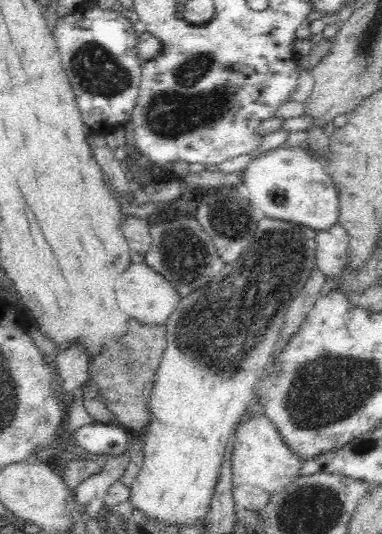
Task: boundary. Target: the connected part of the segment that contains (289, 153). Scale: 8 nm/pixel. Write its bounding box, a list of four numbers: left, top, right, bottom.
[240,142,338,232]

